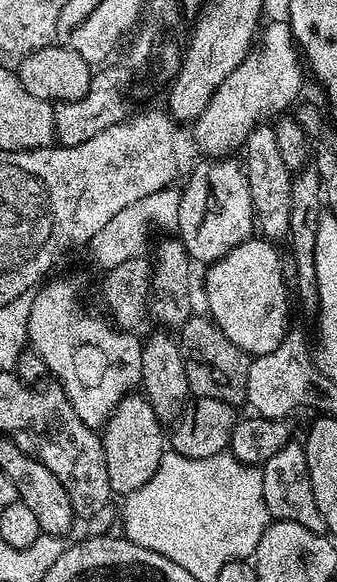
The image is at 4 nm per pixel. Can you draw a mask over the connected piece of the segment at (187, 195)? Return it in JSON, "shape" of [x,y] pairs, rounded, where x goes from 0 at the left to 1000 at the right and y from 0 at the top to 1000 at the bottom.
{"shape":[[[599,273],[564,292],[537,320],[528,342],[528,392],[522,405],[546,418],[567,450],[602,448],[602,457],[620,459],[712,418],[745,412],[757,405],[754,357],[748,335],[736,335],[736,308],[730,292],[694,273]]]}

